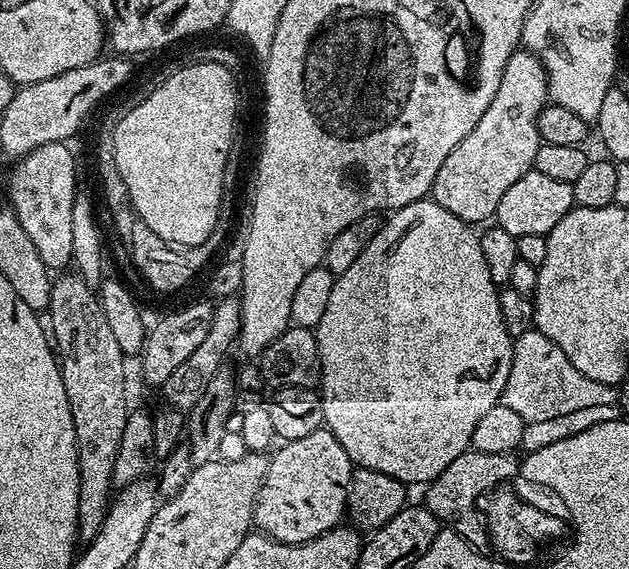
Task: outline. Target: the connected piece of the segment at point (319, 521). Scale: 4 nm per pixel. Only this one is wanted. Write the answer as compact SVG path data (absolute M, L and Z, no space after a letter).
M324 427L311 431L311 435L306 435L304 439L284 442L280 447L281 450L278 448L269 457L267 479L263 479L263 487L253 508L253 523L260 532L266 533L279 543L307 543L342 524L346 516L347 491L355 466L347 451L343 451L343 443L339 443L332 431Z

